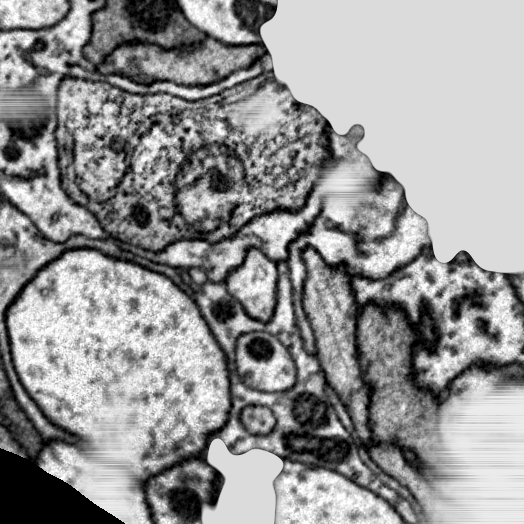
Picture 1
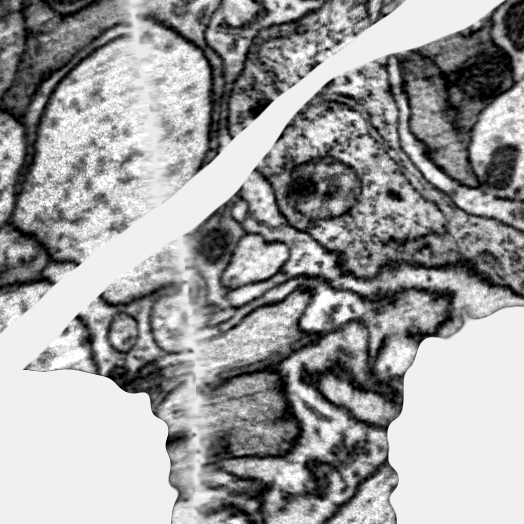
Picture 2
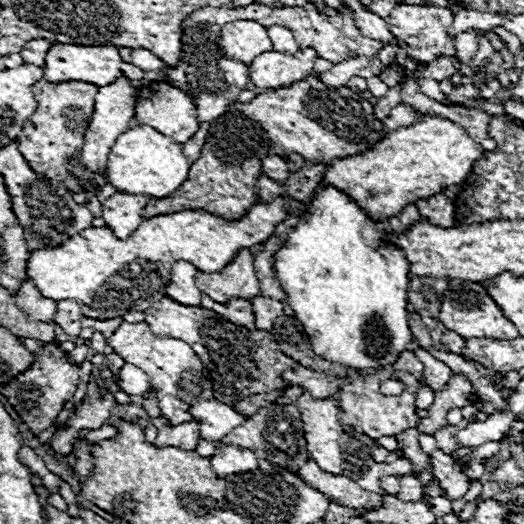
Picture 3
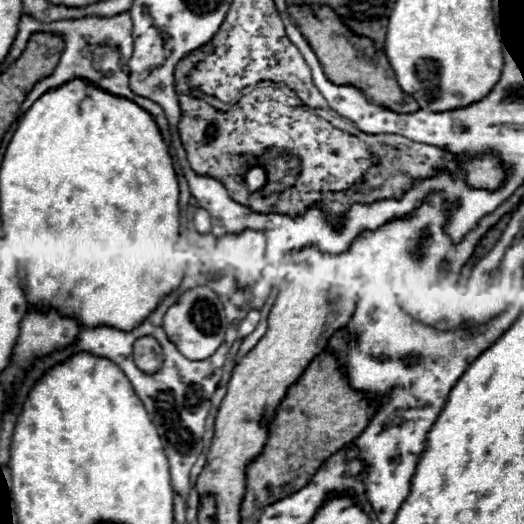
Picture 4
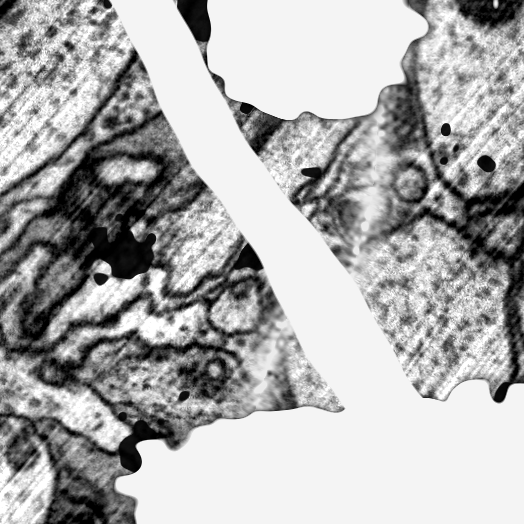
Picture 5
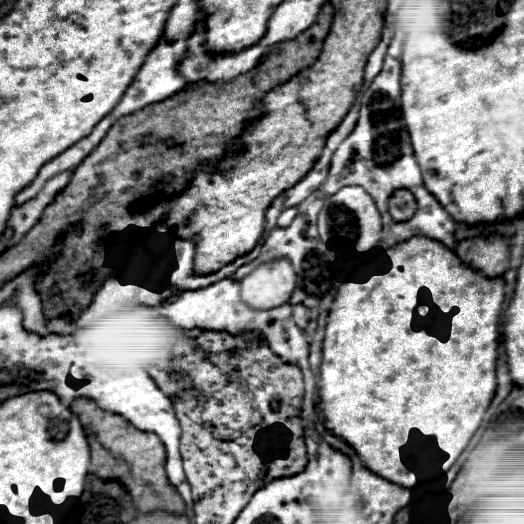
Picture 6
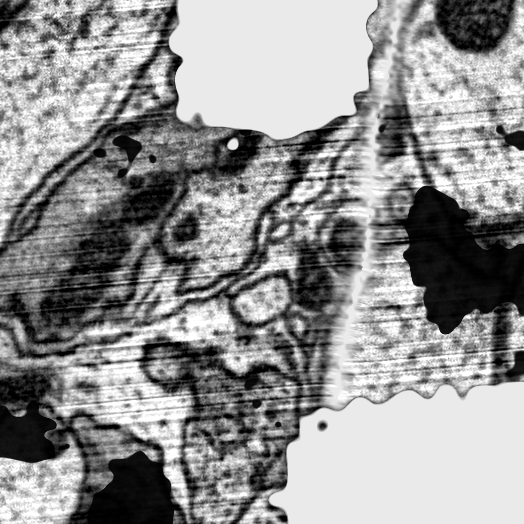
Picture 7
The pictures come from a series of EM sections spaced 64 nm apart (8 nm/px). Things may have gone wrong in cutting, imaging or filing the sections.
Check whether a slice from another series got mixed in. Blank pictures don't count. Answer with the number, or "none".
3

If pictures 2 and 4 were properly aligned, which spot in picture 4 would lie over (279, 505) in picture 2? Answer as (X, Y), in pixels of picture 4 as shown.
(371, 484)

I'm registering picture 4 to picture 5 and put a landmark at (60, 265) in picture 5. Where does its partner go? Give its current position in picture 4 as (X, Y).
(421, 261)

